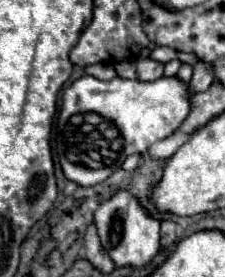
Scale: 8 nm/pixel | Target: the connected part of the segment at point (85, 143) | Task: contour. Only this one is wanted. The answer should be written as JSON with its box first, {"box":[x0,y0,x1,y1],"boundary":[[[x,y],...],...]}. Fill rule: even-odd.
{"box":[55,75,189,187],"boundary":[[[83,75],[63,91],[63,105],[57,117],[55,149],[69,181],[91,187],[117,171],[129,155],[145,153],[153,143],[169,137],[189,115],[189,87],[177,77],[157,81],[121,79],[101,81]]]}

